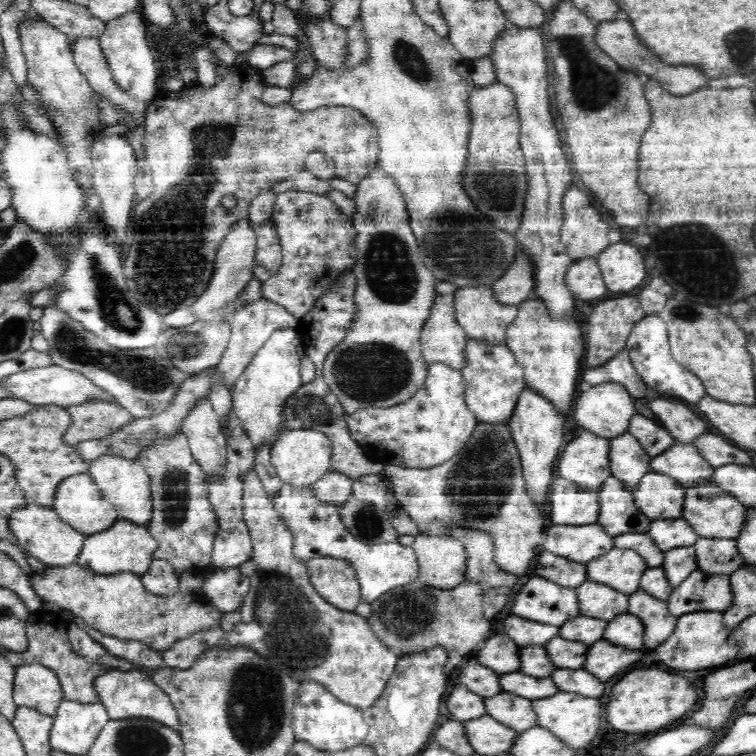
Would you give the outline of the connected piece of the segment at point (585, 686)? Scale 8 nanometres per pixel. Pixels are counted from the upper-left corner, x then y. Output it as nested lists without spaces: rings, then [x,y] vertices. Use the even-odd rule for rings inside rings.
[[[560,668],[548,677],[558,685],[560,691],[576,691],[576,694],[600,697],[604,694],[602,679],[590,675],[590,672],[582,669]]]

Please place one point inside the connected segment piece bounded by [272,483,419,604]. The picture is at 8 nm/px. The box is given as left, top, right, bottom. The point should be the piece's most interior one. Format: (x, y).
(317, 529)

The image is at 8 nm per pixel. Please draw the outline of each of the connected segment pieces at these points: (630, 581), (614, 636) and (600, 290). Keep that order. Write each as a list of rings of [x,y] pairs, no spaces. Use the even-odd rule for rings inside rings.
[[[612,548],[610,552],[586,563],[586,576],[587,580],[604,583],[630,595],[639,589],[647,568],[647,562],[638,551]]]
[[[626,612],[609,621],[607,630],[604,630],[603,640],[628,650],[638,650],[643,648],[644,637],[644,623]]]
[[[596,257],[574,260],[565,277],[567,287],[578,300],[598,300],[608,294]]]

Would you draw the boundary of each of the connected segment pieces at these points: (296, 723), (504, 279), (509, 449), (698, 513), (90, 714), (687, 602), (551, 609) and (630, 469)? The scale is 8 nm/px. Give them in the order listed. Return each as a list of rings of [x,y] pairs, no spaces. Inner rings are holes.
[[[314,681],[301,682],[293,708],[293,732],[296,740],[307,742],[313,749],[324,753],[340,753],[363,744],[368,736],[369,724],[364,720],[363,711],[344,702]]]
[[[521,250],[510,268],[491,284],[493,298],[500,305],[516,307],[533,292],[532,260]]]
[[[478,422],[470,440],[462,450],[454,458],[438,466],[419,469],[386,463],[382,475],[393,486],[393,494],[398,506],[416,524],[418,533],[428,536],[446,536],[450,534],[452,527],[458,527],[458,529],[488,534],[495,549],[495,563],[504,573],[513,576],[526,574],[536,554],[542,551],[541,545],[545,539],[546,528],[552,525],[546,513],[542,512],[542,508],[539,508],[528,496],[518,450],[507,423],[492,426]]]
[[[702,482],[687,488],[684,496],[683,520],[686,520],[701,537],[739,538],[740,531],[748,526],[747,506],[714,482]]]
[[[64,699],[50,730],[50,746],[68,754],[87,755],[110,717],[100,703],[84,704]]]
[[[697,568],[684,582],[674,588],[668,598],[668,611],[674,616],[680,616],[698,611],[724,611],[732,606],[734,593],[729,574],[712,574]]]
[[[533,575],[516,594],[512,615],[560,627],[580,615],[579,598],[576,589]]]
[[[630,433],[608,439],[612,443],[612,476],[622,479],[624,486],[634,491],[644,474],[650,471],[651,456],[640,445],[640,441]]]

